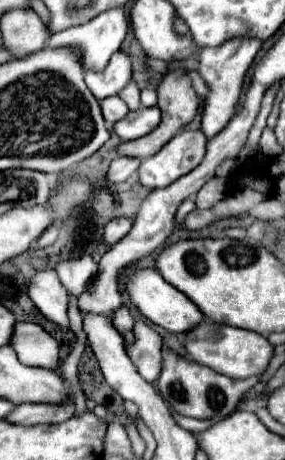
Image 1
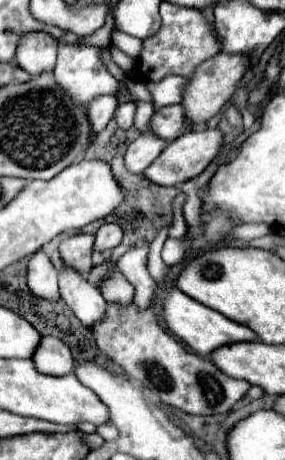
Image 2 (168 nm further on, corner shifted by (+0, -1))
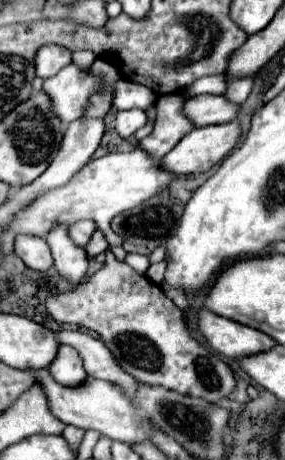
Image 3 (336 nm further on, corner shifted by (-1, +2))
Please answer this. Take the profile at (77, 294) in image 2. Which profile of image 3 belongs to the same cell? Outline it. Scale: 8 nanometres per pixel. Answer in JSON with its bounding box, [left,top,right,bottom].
[45,226,89,288]

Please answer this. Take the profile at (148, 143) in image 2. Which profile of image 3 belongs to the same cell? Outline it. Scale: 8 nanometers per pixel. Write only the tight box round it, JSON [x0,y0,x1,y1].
[139,94,193,160]

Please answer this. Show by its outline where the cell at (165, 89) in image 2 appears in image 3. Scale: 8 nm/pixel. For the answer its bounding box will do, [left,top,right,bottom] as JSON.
[181,76,227,98]

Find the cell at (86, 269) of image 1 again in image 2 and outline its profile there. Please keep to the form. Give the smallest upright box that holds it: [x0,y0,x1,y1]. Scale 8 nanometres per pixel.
[60,233,94,275]

